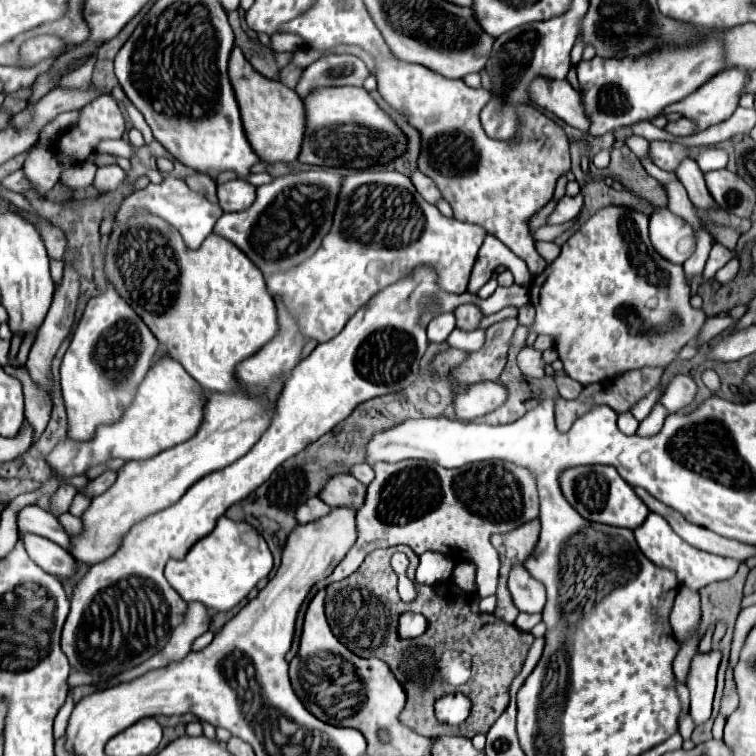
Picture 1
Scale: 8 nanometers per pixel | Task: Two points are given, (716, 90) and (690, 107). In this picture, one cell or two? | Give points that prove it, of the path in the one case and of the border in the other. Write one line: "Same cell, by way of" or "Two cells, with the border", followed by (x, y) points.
Same cell, by way of (705, 104)

